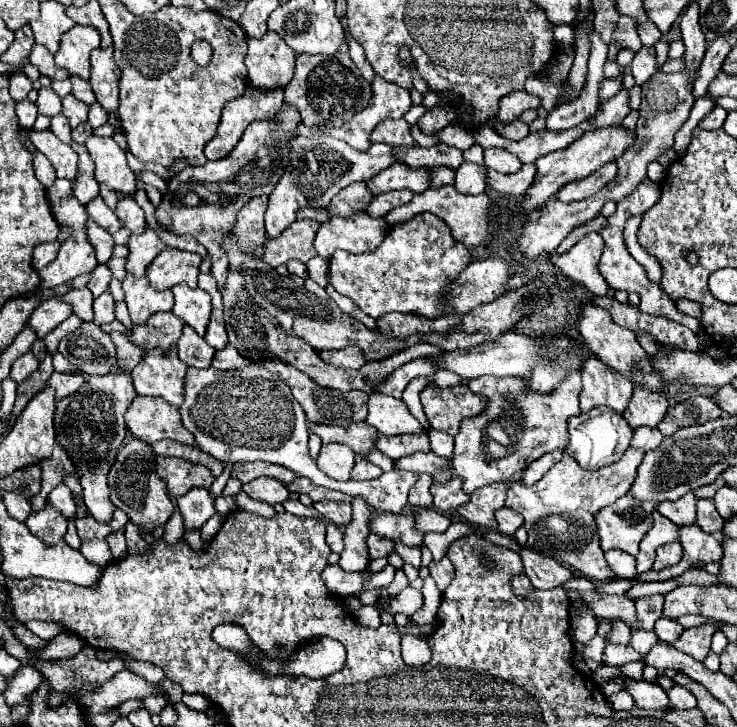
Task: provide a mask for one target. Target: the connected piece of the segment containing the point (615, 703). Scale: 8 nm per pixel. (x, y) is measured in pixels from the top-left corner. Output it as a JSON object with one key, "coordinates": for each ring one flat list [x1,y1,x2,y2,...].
{"coordinates":[[618,692,618,694,612,694,610,698,608,698,608,702,610,702,610,706,612,708,616,708,616,710,630,710,632,706,634,706,634,700,632,700,632,696,628,694,628,692]]}

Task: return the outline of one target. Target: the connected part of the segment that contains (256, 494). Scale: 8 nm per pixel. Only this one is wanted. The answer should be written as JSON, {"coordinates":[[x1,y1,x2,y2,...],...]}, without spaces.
{"coordinates":[[256,478,248,484,242,486,242,490,254,498,254,500,260,500,260,502,266,502,270,506,274,504,280,504,288,498,288,488,284,484,280,484,278,480,270,480,270,478]]}

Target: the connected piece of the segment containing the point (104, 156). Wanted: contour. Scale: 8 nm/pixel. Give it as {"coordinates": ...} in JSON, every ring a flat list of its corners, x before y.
{"coordinates":[[90,136,86,140,86,148,96,162,96,180,122,196,134,196,138,190,138,180,128,168,126,152,116,144,116,140]]}

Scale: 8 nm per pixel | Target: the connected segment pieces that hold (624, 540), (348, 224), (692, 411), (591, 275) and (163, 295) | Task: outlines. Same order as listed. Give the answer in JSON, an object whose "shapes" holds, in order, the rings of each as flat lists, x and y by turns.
{"shapes":[[[628,494,602,508,596,514,602,550,608,552,612,548,620,548,636,556,640,540,652,528,652,510,654,502,634,500]],[[358,212,352,218,332,216,330,222,322,224,316,238,316,252,330,260,336,250,346,250,352,254,372,252,384,240,388,224,384,218,370,218,366,212]],[[694,396,690,400,684,400,670,408,664,416,664,420,658,424,658,430,664,436,670,436,672,432,680,430,682,426,692,426,700,422,708,422,710,418,720,418,720,406,704,396]],[[588,232,568,254,558,256,556,253,550,254,550,262,564,270,570,280,576,280,582,284,586,290,590,290,594,296,606,296,608,284,602,280,598,272,598,260,602,254,604,242,598,232]],[[126,276,126,280,122,282,122,288,126,292,126,306,128,306,132,324,144,324,148,316,170,310,174,304,172,290,162,290,162,292,154,290,148,284,146,276,142,276,140,280,136,280,134,276]]]}

